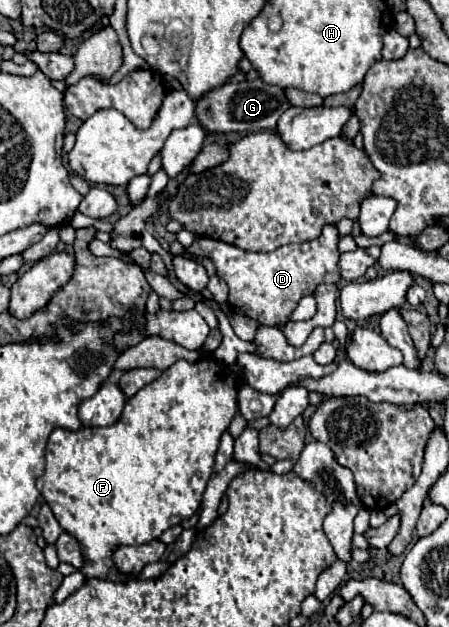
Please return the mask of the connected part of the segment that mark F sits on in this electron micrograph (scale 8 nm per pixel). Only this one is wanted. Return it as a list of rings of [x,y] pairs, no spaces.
[[[214,356],[200,358],[196,362],[176,360],[170,368],[166,368],[162,372],[160,378],[156,378],[150,384],[146,384],[146,388],[142,388],[136,396],[128,398],[128,402],[124,406],[124,412],[122,412],[122,416],[120,416],[120,420],[116,424],[104,426],[104,428],[100,428],[100,426],[96,426],[96,428],[84,426],[84,428],[80,428],[76,432],[66,430],[66,428],[56,428],[50,434],[50,440],[48,440],[48,446],[46,446],[46,472],[36,480],[36,488],[40,490],[40,494],[44,496],[48,506],[52,508],[52,512],[54,512],[56,520],[60,522],[62,530],[72,534],[82,544],[82,552],[86,556],[86,568],[82,568],[80,572],[86,578],[106,578],[106,580],[114,580],[114,582],[124,580],[124,576],[120,576],[114,570],[114,564],[112,564],[112,550],[116,546],[122,546],[122,544],[144,544],[144,542],[156,540],[170,526],[182,524],[184,520],[194,516],[194,512],[198,510],[198,506],[202,502],[202,492],[206,490],[206,484],[208,484],[208,480],[212,476],[214,458],[216,458],[216,450],[220,446],[220,438],[228,430],[232,418],[238,412],[238,388],[240,388],[240,384],[242,384],[242,378],[226,362],[222,362],[222,360],[214,358]]]

